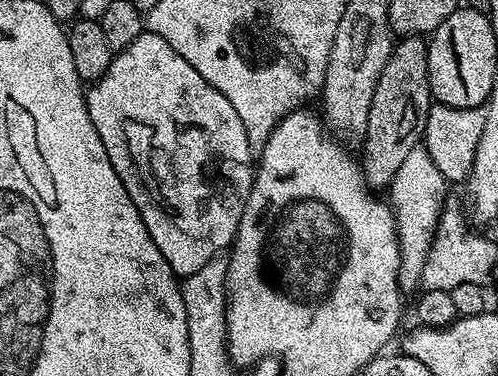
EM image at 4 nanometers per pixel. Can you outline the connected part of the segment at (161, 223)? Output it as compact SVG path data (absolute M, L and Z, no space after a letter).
M147 32L140 34L138 40L134 40L125 50L119 51L113 57L110 68L106 68L106 72L98 81L87 87L86 101L90 120L94 120L94 128L98 128L98 136L102 136L102 145L106 148L106 156L110 156L110 164L114 168L114 172L118 172L118 176L122 180L130 200L134 200L154 244L158 244L158 252L162 252L162 256L166 256L166 264L170 264L173 272L177 276L191 276L211 258L223 255L231 247L232 241L236 239L238 224L242 220L242 212L246 200L250 196L254 177L254 148L250 144L242 120L238 118L238 112L234 112L234 104L230 104L230 100L226 100L226 96L222 96L222 92L218 92L218 88L214 88L209 82L202 80L202 76L198 76L198 72L194 72L194 68L190 68L190 64L186 64L186 60L182 60L182 56L178 56L178 52L174 52L174 48L170 48L170 44L166 44L166 40L162 40L162 36Z

